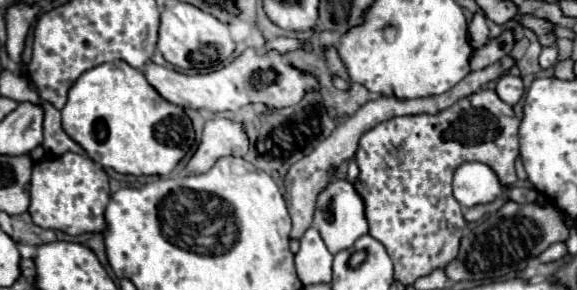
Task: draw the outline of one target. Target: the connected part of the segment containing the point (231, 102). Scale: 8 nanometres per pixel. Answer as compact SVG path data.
M247 48L233 62L209 74L187 76L187 74L179 74L177 70L149 62L145 68L145 76L149 84L171 104L181 106L183 110L193 108L193 110L209 110L209 112L225 112L225 110L235 112L247 102L263 102L267 108L283 108L303 100L307 92L315 92L315 88L321 88L319 80L311 76L311 72L303 72L301 68L287 64L277 50L257 52L255 48Z

